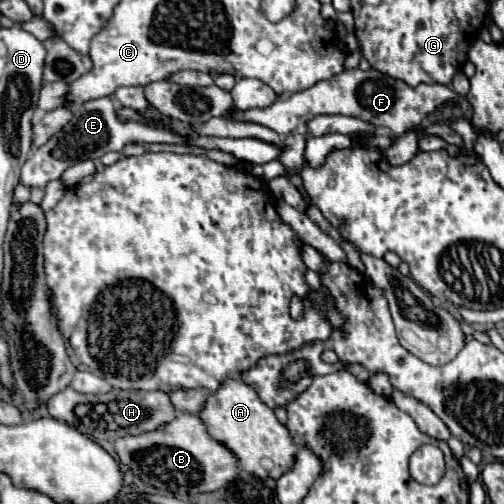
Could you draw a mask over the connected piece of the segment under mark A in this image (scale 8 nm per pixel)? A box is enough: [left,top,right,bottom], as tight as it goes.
[198,379,300,479]

